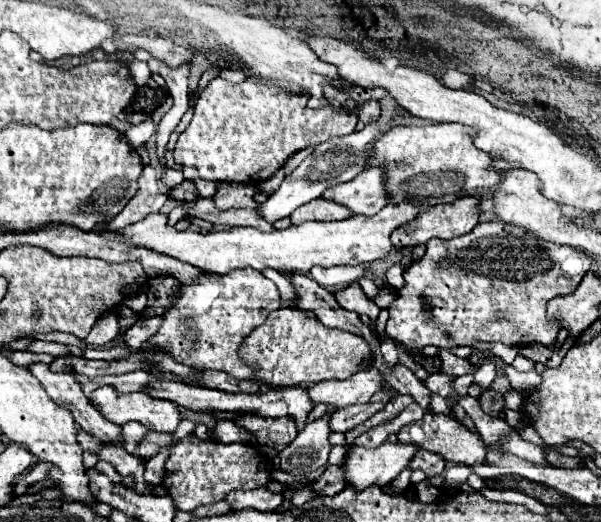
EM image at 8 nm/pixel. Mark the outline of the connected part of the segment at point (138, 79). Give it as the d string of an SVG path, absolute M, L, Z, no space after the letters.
M132 60L132 66L130 66L130 74L132 74L132 78L134 78L134 82L138 84L138 86L144 86L146 84L146 80L150 78L150 68L148 68L148 64L146 62L138 62L138 60Z

